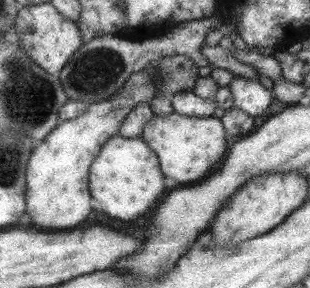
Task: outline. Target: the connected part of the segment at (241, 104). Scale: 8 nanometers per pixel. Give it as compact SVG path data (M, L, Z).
M234 75L229 89L233 95L235 107L252 117L262 116L272 103L270 90L267 90L259 80Z

